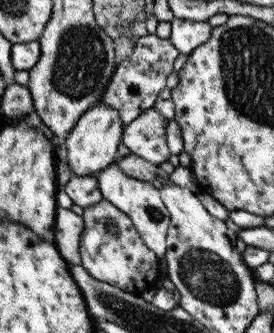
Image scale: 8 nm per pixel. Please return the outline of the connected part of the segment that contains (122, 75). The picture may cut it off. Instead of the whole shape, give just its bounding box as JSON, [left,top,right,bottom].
[101,35,180,127]

